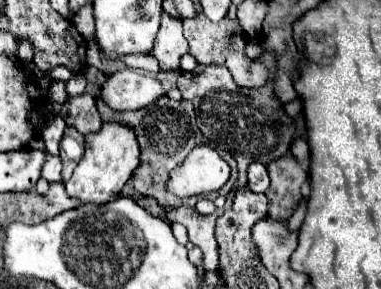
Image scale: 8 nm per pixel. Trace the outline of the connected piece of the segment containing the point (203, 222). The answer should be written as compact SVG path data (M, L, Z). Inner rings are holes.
M186 206L174 207L166 211L170 221L178 221L188 229L190 241L203 252L204 269L217 272L219 270L219 251L214 237L214 221L216 215L200 215L195 208Z

